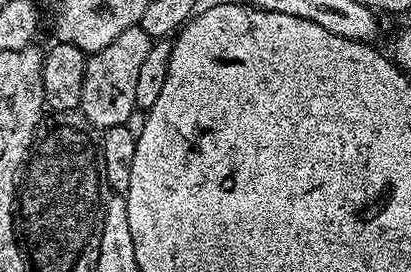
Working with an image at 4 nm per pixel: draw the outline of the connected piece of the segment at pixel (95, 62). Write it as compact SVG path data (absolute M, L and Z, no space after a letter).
M134 26L123 30L123 34L115 38L115 42L103 46L103 50L92 53L86 59L83 98L79 111L93 123L94 128L104 130L125 124L127 118L137 108L135 86L139 79L139 70L151 50L153 41L140 26Z

